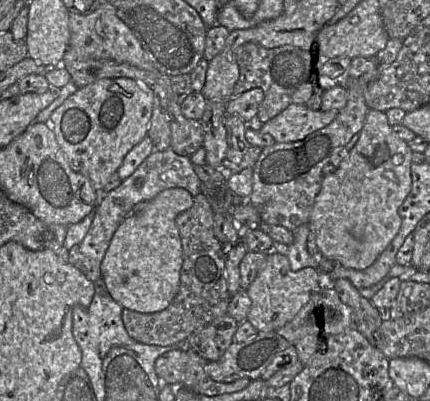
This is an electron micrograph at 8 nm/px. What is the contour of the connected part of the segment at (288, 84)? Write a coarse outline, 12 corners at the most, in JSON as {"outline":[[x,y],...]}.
{"outline":[[255,42],[235,55],[232,97],[264,93],[257,120],[291,104],[307,79],[314,51]]}

